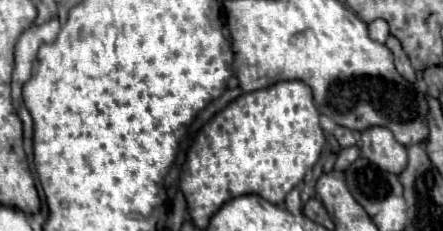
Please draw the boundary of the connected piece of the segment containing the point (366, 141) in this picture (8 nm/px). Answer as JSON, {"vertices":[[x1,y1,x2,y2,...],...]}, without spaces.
{"vertices":[[372,126,362,132,360,156,378,164,378,168,386,172,400,174,402,168,406,168,406,148,382,126]]}

